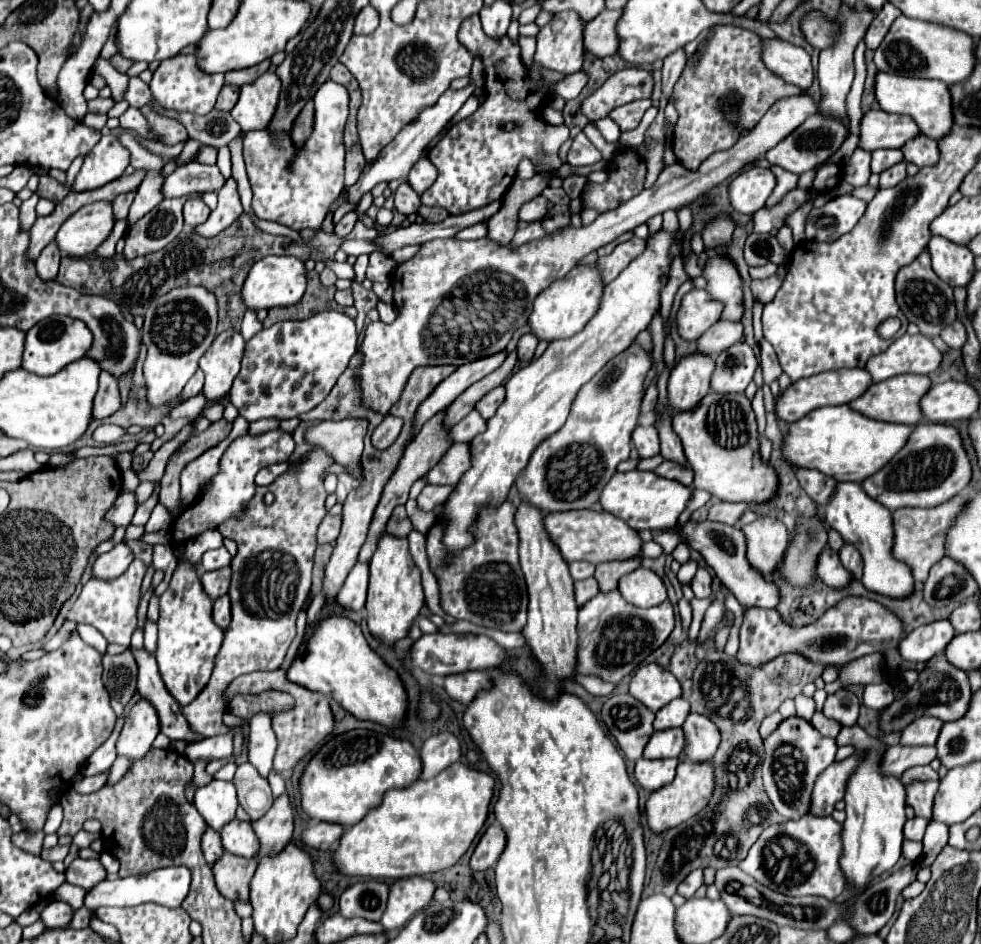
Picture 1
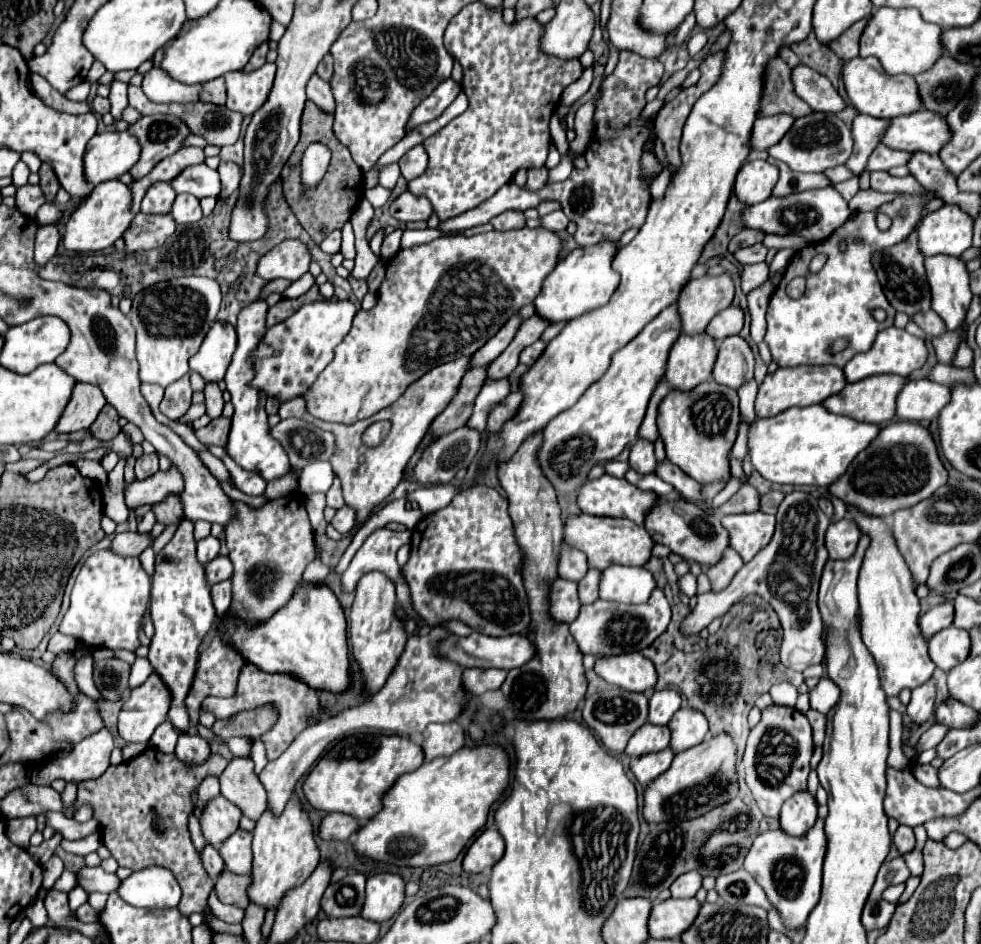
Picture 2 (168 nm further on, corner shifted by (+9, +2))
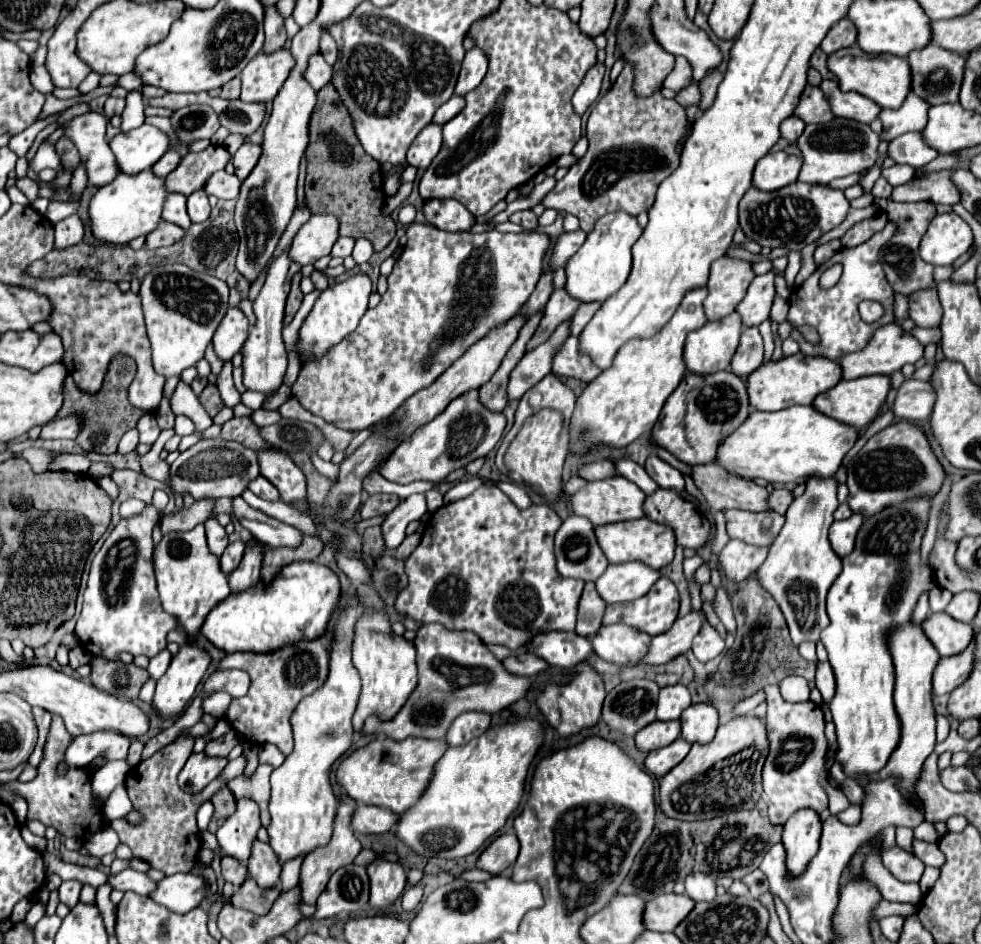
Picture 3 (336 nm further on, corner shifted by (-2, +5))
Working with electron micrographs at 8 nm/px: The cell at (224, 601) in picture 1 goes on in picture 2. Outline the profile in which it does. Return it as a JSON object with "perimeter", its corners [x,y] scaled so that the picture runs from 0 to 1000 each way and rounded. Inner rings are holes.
{"perimeter":[[[226,615],[226,618],[220,618],[216,622],[216,637],[218,637],[218,645],[220,645],[220,651],[228,651],[234,637],[236,637],[236,628],[234,628],[234,615]]]}

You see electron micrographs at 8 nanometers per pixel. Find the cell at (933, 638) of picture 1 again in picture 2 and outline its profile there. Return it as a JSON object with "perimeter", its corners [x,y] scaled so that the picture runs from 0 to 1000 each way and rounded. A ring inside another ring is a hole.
{"perimeter":[[[962,639],[962,641],[954,641],[950,643],[946,649],[942,649],[938,654],[938,673],[942,677],[948,677],[950,673],[954,673],[956,668],[964,666],[970,662],[972,656],[972,647],[970,647],[970,639]]]}

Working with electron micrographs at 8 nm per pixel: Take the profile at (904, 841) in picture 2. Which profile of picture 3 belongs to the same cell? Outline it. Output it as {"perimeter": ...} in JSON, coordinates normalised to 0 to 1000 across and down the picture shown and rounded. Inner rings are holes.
{"perimeter":[[[933,890],[933,892],[931,892],[931,905],[933,905],[943,917],[959,919],[959,917],[963,915],[963,905],[957,900],[955,894],[947,894],[947,892]]]}

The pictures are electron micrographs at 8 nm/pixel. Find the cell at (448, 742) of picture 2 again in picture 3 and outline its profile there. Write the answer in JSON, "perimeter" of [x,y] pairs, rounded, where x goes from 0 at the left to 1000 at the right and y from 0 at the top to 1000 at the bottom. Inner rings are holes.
{"perimeter":[[[474,754],[460,767],[454,784],[458,786],[458,790],[476,788],[478,784],[490,780],[498,771],[498,767],[501,767],[498,754]]]}

